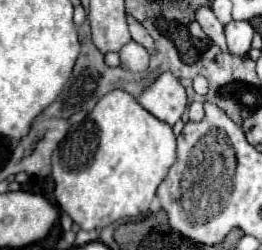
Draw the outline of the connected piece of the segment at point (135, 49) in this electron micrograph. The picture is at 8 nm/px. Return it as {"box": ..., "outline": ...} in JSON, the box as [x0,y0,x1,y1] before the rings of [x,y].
{"box":[120,42,150,72],"outline":[[[128,42],[122,50],[120,50],[120,66],[124,70],[130,72],[144,72],[148,70],[148,62],[150,62],[150,54],[136,42]]]}

